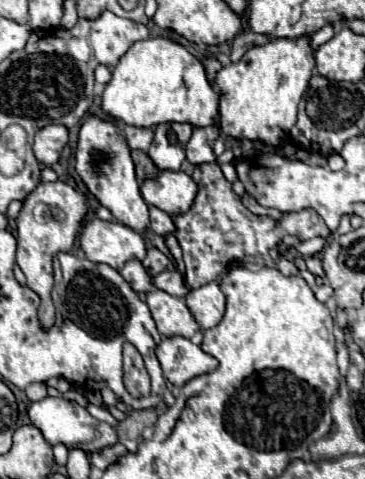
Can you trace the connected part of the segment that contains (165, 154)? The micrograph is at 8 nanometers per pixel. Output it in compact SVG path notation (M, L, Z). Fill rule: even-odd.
M162 123L154 131L154 141L148 155L158 165L158 169L178 171L184 157L184 147L192 137L190 123Z

